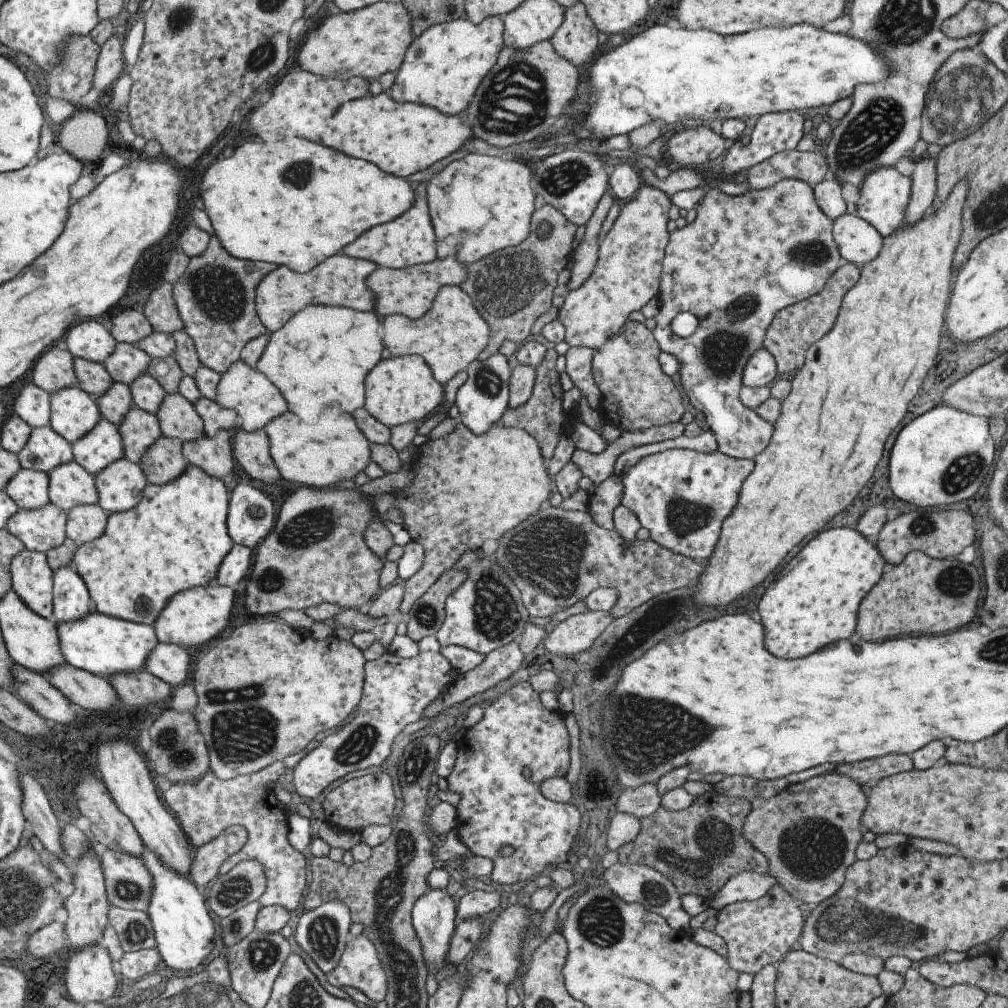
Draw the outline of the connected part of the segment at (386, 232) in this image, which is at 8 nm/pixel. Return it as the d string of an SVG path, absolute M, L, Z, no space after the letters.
M415 188L417 198L413 198L410 207L389 222L384 222L365 230L365 234L357 236L349 246L341 250L341 254L371 260L379 267L402 269L421 263L431 262L436 258L436 244L432 224L425 202L424 188Z

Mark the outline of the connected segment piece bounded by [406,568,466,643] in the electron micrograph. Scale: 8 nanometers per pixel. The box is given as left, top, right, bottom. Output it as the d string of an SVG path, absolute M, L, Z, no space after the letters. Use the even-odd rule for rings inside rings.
M463 569L443 571L433 584L409 609L406 635L418 642L423 637L434 636L444 619L445 599L466 579Z

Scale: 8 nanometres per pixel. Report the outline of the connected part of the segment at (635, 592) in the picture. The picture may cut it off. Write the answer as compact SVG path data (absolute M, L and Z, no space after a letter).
M547 502L541 505L537 512L501 535L497 540L495 552L489 558L508 574L511 582L520 592L520 599L526 613L533 618L535 616L551 617L555 612L569 608L576 601L584 600L592 590L601 587L613 587L619 590L621 604L629 602L629 604L641 606L655 596L655 592L653 592L655 586L661 586L661 592L675 588L673 578L671 578L673 574L675 574L675 584L679 588L689 582L695 582L703 570L697 561L660 547L650 538L627 543L614 528L607 530L597 526L588 511L566 510L561 506L550 506Z

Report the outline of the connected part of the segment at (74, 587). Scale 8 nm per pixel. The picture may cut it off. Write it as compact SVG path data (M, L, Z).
M73 564L52 572L52 618L55 623L70 623L95 611L88 590Z

